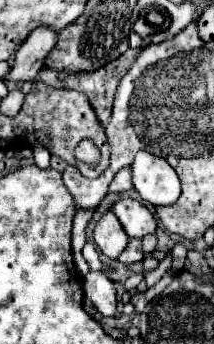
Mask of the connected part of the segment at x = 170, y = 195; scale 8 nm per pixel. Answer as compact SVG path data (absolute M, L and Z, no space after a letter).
M147 151L135 155L135 161L131 163L131 183L149 205L171 205L181 193L175 169L163 157Z

